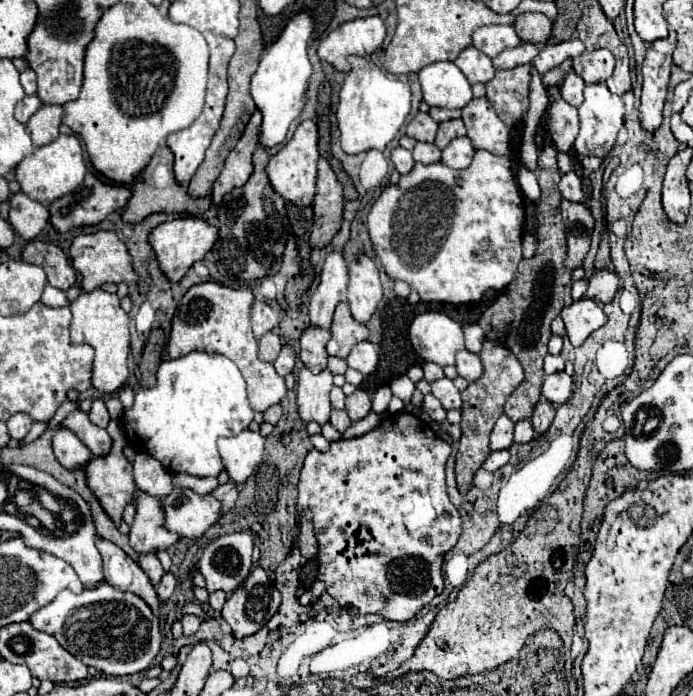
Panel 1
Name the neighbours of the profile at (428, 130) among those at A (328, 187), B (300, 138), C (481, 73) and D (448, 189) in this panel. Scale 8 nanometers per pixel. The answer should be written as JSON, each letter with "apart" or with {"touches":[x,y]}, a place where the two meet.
{"A":"apart","B":"apart","C":"apart","D":"apart"}

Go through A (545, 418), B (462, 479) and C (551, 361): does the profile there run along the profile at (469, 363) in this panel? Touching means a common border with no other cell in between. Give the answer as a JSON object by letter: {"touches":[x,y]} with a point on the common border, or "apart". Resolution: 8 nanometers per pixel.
{"A":"apart","B":{"touches":[482,369]},"C":"apart"}

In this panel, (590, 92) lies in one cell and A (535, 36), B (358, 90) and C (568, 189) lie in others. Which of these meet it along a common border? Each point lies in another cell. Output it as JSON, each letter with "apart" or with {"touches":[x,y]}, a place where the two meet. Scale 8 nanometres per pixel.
{"A":"apart","B":"apart","C":"apart"}

